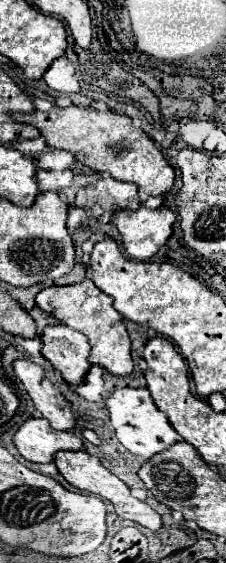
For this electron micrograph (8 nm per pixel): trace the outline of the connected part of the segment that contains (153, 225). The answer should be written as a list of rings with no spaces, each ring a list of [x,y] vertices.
[[[138,207],[136,211],[116,211],[116,227],[122,237],[122,245],[132,259],[148,261],[172,235],[176,215],[168,207],[148,209]]]

